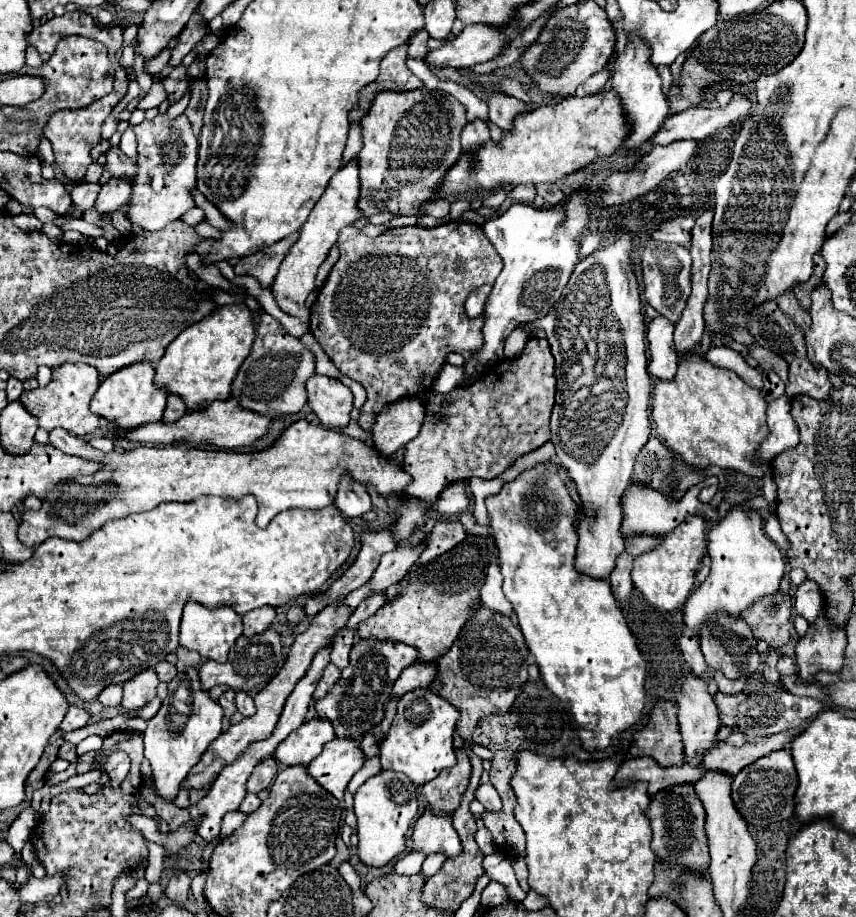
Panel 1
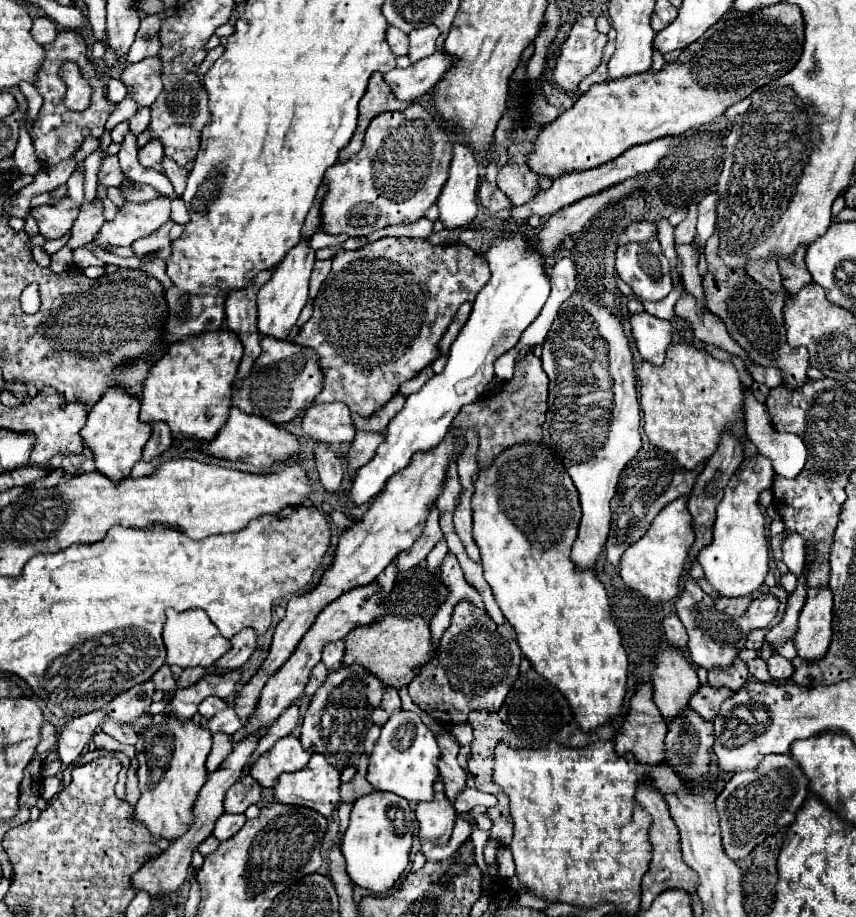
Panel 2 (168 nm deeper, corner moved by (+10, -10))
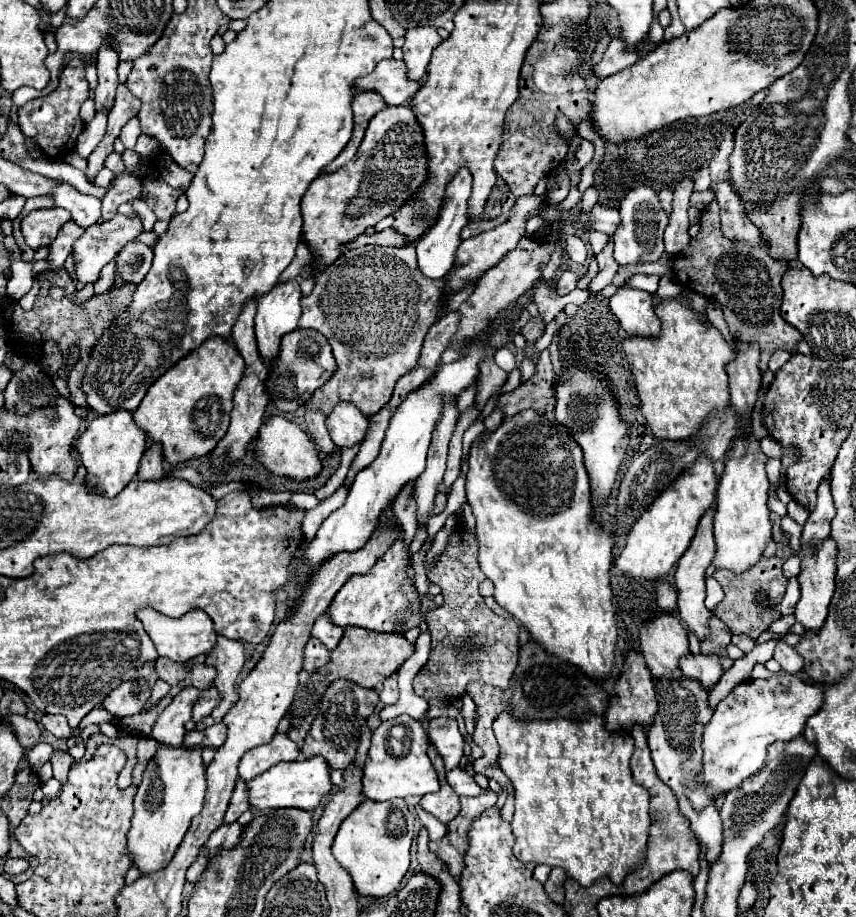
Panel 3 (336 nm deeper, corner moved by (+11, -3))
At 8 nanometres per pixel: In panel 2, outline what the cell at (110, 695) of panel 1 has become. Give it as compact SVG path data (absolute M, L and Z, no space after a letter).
M92 711L90 715L80 715L76 719L70 719L58 735L58 755L64 765L74 763L80 753L86 749L86 745L92 741L94 731L104 721L104 711Z

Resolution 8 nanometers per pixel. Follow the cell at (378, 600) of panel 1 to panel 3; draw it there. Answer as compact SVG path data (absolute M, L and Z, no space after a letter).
M413 482L405 484L405 488L401 490L403 496L403 502L395 502L395 508L393 508L393 514L397 518L397 522L401 524L401 530L405 534L405 542L411 544L413 536L415 536L415 530L417 530L417 504L413 504Z

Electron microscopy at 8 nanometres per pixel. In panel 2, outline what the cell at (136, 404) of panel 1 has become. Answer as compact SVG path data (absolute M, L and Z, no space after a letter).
M108 387L106 395L92 407L88 413L88 421L82 427L80 435L84 437L84 443L94 453L96 469L100 473L106 473L114 483L122 481L134 467L136 461L142 459L142 447L146 445L152 427L150 423L142 423L138 417L140 411L140 399L134 399L132 395L126 395L124 387Z

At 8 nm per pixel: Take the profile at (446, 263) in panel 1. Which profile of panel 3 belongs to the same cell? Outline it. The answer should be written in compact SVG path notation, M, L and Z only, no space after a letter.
M413 246L353 248L345 254L341 254L335 260L335 264L325 268L325 272L319 272L319 276L315 278L313 292L301 300L303 314L299 320L299 328L315 328L327 336L327 340L333 348L333 356L337 360L337 370L313 394L309 404L319 408L325 414L329 414L335 408L335 404L339 404L339 402L355 404L365 416L373 416L375 412L379 412L389 402L397 380L417 364L425 334L437 322L439 312L441 310L445 310L445 312L457 310L461 306L461 302L465 302L471 296L471 292L475 288L473 284L467 284L463 290L451 294L443 306L443 286L445 286L443 278L431 280L421 274L421 270L417 268L417 258L415 258Z

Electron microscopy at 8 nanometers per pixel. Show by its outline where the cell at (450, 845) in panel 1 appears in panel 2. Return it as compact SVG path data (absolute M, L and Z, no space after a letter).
M440 779L434 783L434 799L430 803L418 803L416 819L420 825L420 843L430 841L436 845L446 845L450 841L456 811L454 805L446 799L444 785Z

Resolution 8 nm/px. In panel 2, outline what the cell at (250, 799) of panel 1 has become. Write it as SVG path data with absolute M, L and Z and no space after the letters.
M224 813L218 817L218 823L214 825L214 831L212 835L220 841L226 841L230 839L242 825L246 823L246 815L238 813L238 815L230 815L230 813Z

